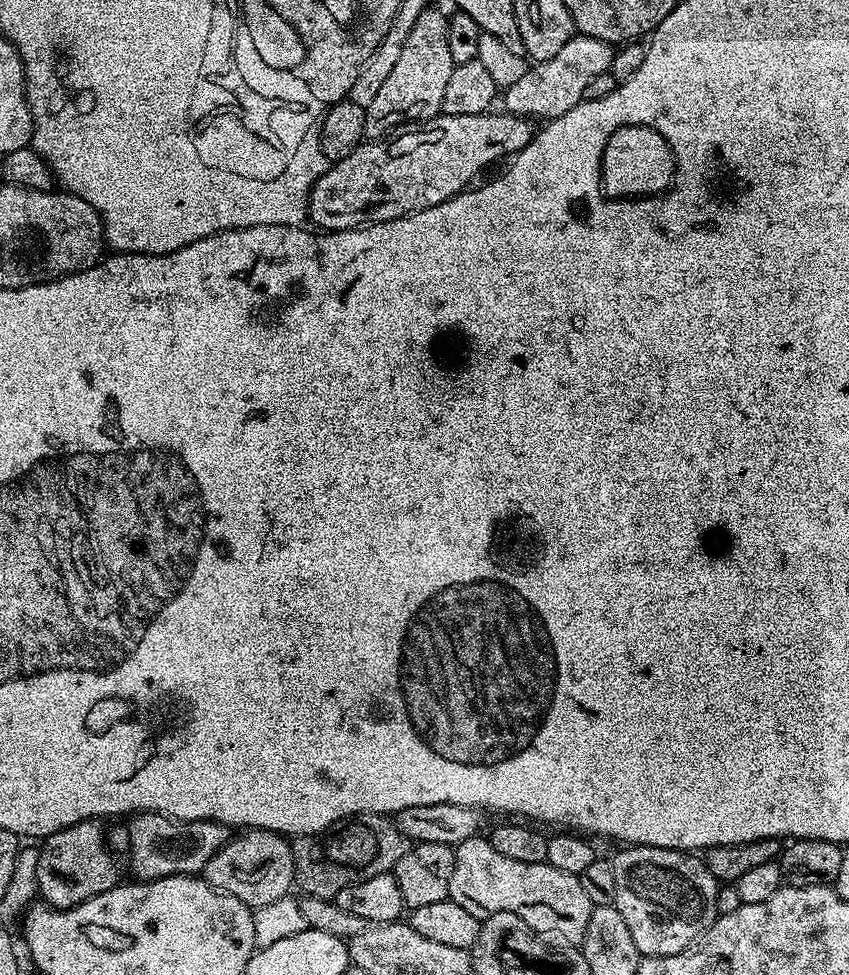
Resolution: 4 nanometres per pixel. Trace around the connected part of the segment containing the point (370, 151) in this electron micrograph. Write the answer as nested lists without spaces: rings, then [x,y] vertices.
[[[503,110],[427,117],[415,126],[405,127],[387,138],[380,138],[375,142],[361,142],[349,156],[335,161],[312,187],[312,193],[308,196],[306,216],[316,223],[313,225],[317,229],[341,232],[347,228],[362,228],[366,224],[390,222],[394,218],[408,216],[423,208],[438,206],[451,196],[465,191],[475,181],[472,179],[483,168],[490,167],[495,160],[500,160],[503,156],[515,156],[532,141],[533,135],[534,124],[529,117],[515,116],[513,112]]]

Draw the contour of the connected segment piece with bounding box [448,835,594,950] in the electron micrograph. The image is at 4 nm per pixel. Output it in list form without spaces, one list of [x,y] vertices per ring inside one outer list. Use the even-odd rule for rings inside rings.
[[[483,835],[470,838],[466,842],[455,845],[454,874],[450,877],[449,900],[458,902],[469,914],[487,918],[499,912],[518,914],[530,930],[534,930],[540,939],[554,948],[561,950],[575,948],[583,945],[586,928],[590,926],[590,914],[593,905],[590,898],[586,898],[586,890],[582,890],[582,882],[574,874],[566,874],[566,870],[558,870],[547,862],[535,864],[534,862],[514,862],[514,858],[506,858],[498,854],[494,846]]]

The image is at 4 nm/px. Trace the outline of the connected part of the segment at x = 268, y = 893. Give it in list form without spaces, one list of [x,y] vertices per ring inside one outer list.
[[[250,828],[233,835],[218,854],[206,862],[202,879],[218,892],[225,892],[253,910],[269,906],[287,897],[296,883],[292,845],[278,832],[268,828]]]

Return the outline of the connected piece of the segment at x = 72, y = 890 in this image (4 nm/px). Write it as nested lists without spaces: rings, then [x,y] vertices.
[[[99,819],[78,820],[74,826],[66,826],[43,841],[38,862],[38,886],[47,907],[72,908],[115,889],[121,879],[120,868],[104,841],[100,824]]]

